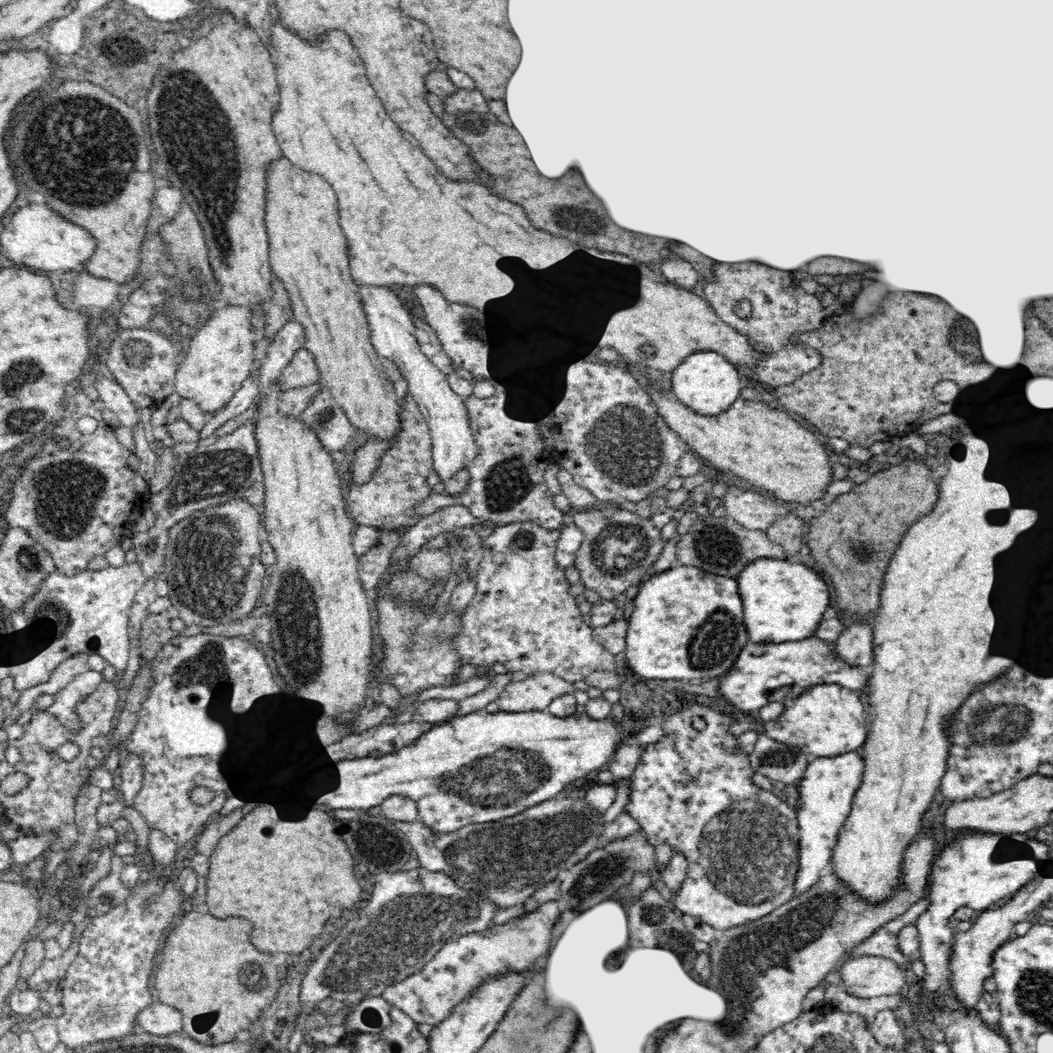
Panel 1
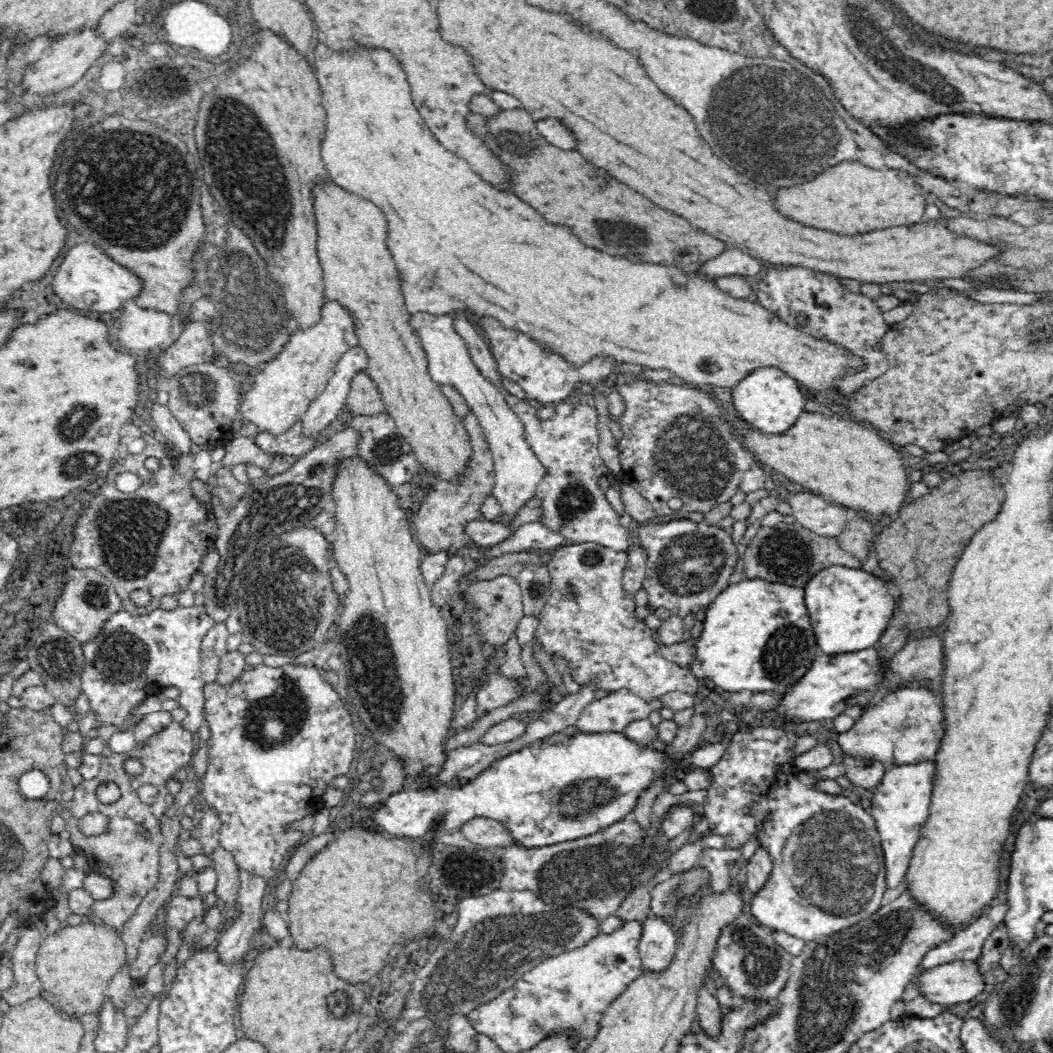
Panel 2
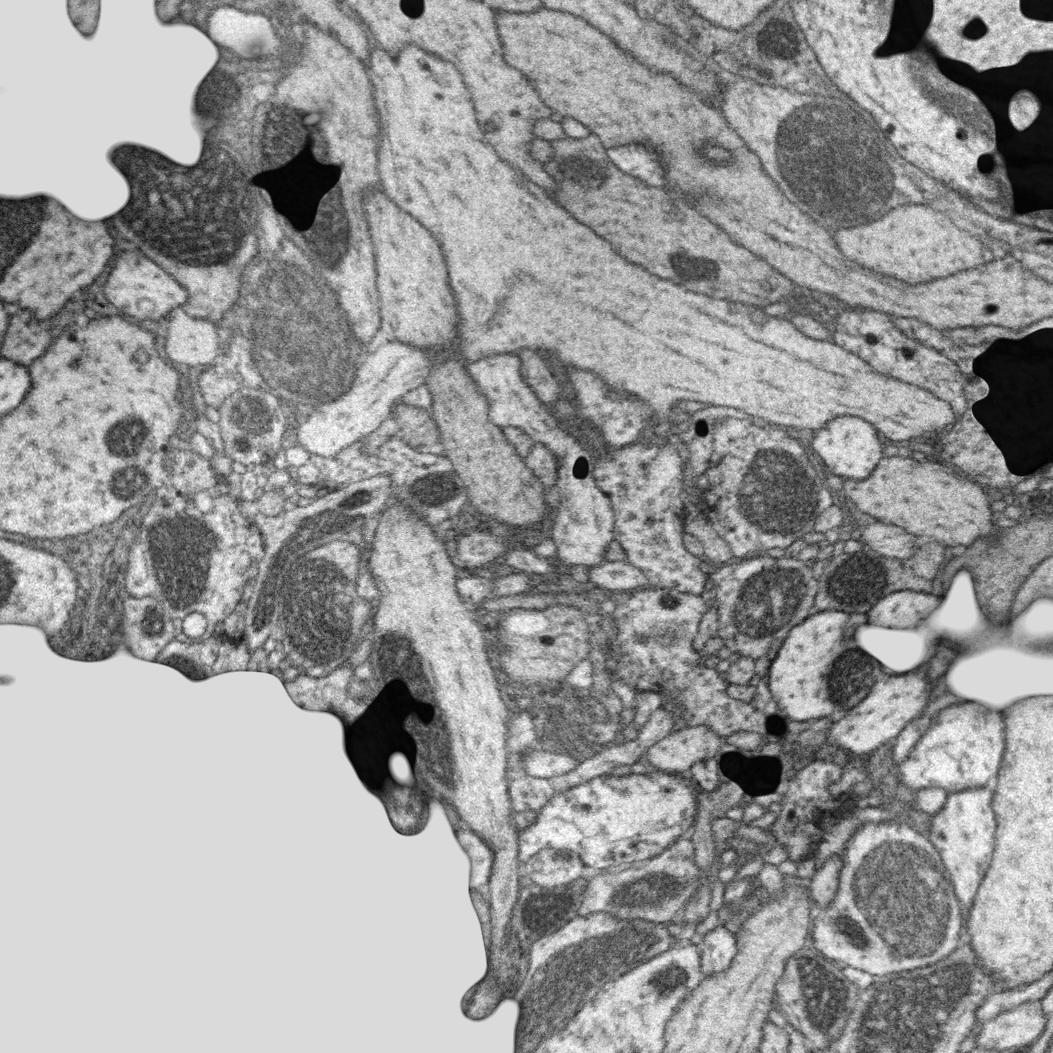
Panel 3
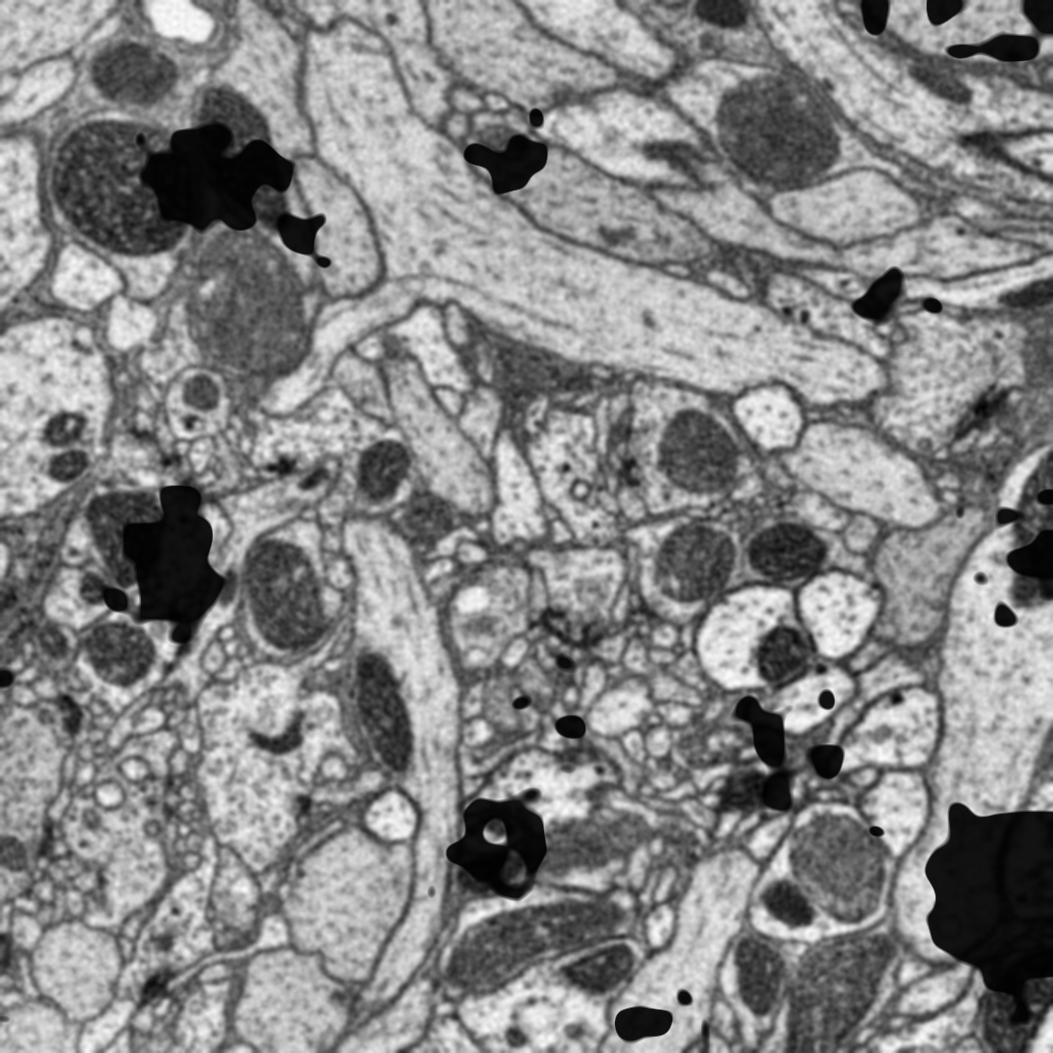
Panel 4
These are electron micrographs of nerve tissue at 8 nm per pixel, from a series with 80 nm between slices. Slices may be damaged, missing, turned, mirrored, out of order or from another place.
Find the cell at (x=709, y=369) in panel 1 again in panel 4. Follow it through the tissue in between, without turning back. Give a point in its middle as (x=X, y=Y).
(x=772, y=420)

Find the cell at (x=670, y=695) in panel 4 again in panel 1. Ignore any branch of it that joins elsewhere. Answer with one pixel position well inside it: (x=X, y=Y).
(x=523, y=617)

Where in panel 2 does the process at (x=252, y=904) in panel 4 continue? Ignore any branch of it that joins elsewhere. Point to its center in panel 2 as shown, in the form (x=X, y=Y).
(x=223, y=863)

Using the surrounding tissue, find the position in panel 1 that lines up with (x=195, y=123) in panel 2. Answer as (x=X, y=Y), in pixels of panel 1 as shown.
(x=146, y=87)

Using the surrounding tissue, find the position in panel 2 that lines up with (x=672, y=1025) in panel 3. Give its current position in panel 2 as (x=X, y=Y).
(x=613, y=1011)

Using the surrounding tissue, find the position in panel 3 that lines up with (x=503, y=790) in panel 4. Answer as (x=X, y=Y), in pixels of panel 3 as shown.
(x=565, y=822)

